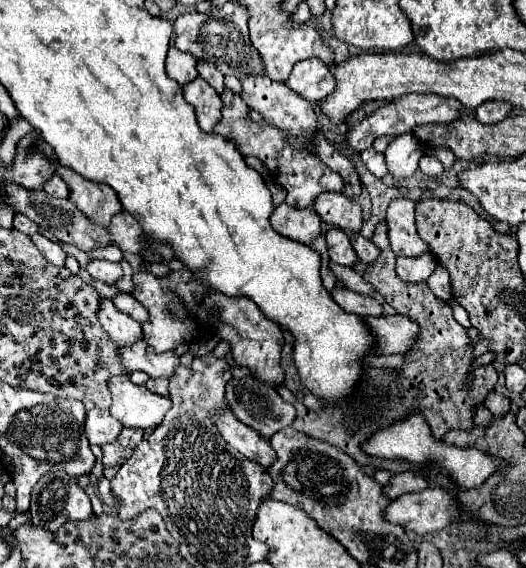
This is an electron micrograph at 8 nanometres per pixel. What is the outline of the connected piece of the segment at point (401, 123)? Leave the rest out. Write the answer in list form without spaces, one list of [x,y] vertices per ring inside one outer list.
[[[406,95],[406,97],[396,97],[388,101],[386,105],[378,107],[374,113],[364,117],[358,125],[348,125],[346,129],[346,141],[354,151],[364,151],[370,149],[374,139],[382,135],[400,135],[406,131],[412,131],[418,125],[426,123],[450,123],[460,117],[460,111],[464,107],[456,99],[446,99],[446,97],[434,97],[434,95]]]

